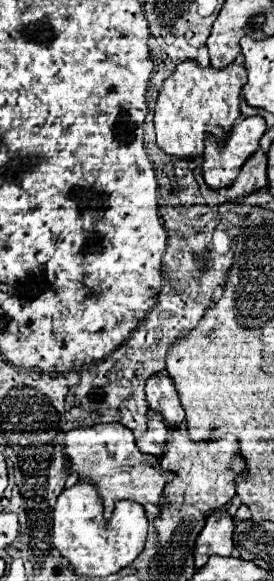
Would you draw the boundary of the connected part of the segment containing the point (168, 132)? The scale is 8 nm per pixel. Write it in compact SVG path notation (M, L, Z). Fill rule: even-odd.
M184 61L172 77L164 81L154 109L156 145L178 159L200 159L206 135L214 135L224 145L236 119L240 117L240 91L246 85L244 65L232 63L226 69L202 69L196 61Z

